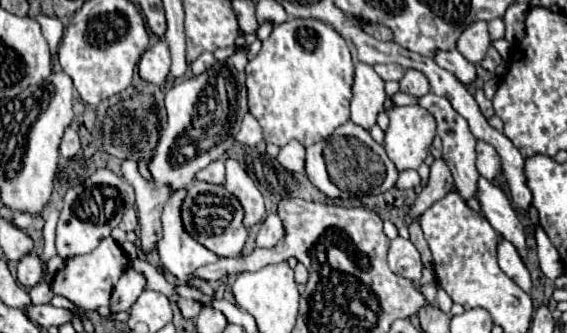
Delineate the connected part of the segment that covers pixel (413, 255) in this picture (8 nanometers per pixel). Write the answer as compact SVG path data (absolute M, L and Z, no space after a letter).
M401 236L391 240L389 266L397 276L403 276L403 278L415 280L415 282L421 278L421 270L423 270L417 248L411 244L411 240L405 240Z

